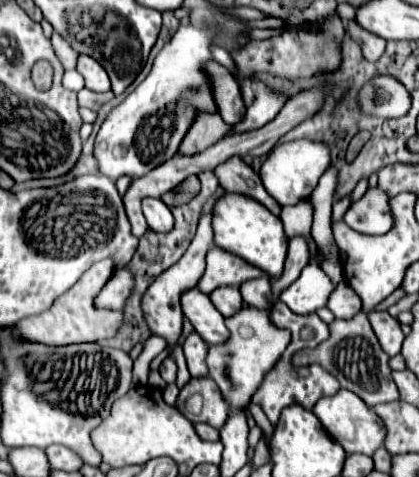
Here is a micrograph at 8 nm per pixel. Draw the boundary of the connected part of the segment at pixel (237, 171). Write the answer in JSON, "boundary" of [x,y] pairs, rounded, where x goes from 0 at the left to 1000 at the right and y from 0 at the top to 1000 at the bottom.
{"boundary":[[[549,329],[544,338],[525,342],[525,346],[511,354],[511,363],[516,363],[525,388],[535,392],[535,400],[606,413],[606,417],[621,421],[644,447],[668,451],[668,430],[659,430],[659,421],[635,405],[621,371],[616,371],[573,329]]]}

